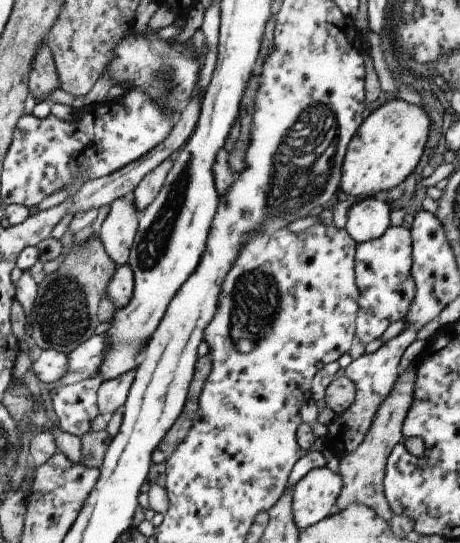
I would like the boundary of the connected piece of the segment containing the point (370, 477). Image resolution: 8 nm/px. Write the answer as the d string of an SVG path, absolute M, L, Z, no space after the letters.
M414 363L408 364L402 373L396 377L390 393L384 397L380 407L376 409L374 417L364 435L364 439L352 449L350 453L341 456L338 460L338 471L342 479L342 489L336 498L333 512L344 509L352 502L367 505L376 515L380 516L386 523L392 517L392 512L383 494L382 479L384 477L384 465L388 459L388 453L392 447L401 439L400 428L408 413L408 407L412 403L412 389L416 381L416 367Z

